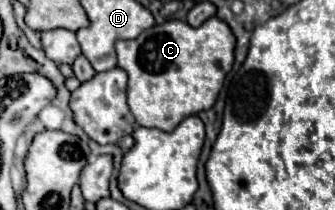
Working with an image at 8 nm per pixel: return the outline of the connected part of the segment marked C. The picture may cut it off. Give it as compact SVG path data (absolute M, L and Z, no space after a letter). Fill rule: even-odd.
M217 16L199 28L183 20L169 20L145 30L135 40L119 40L115 50L119 66L129 74L129 110L137 126L171 132L183 118L213 108L225 76L233 68L235 36Z

